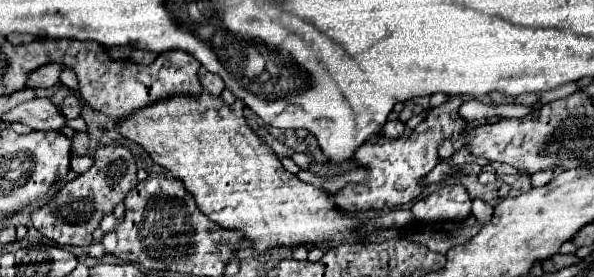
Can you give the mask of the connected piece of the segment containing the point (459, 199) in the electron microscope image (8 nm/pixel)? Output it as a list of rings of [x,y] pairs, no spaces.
[[[443,185],[435,193],[417,201],[411,209],[415,221],[463,221],[471,213],[471,197],[463,185]]]

